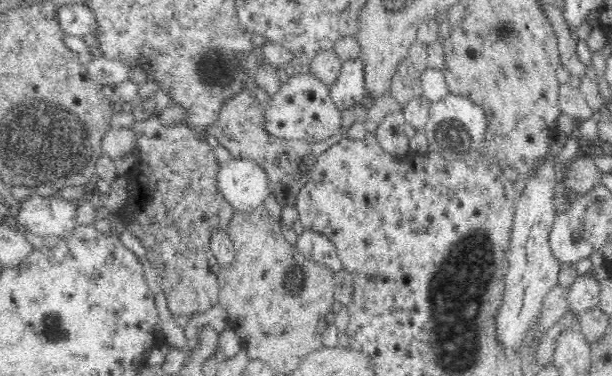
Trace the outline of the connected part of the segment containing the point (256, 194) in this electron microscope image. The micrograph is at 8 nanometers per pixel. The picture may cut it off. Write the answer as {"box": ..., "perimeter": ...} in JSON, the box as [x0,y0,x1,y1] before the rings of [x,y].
{"box":[216,158,271,210],"perimeter":[[[233,158],[226,161],[220,165],[216,177],[218,189],[234,210],[262,206],[263,201],[271,195],[267,173],[259,166],[259,163],[247,158]]]}

